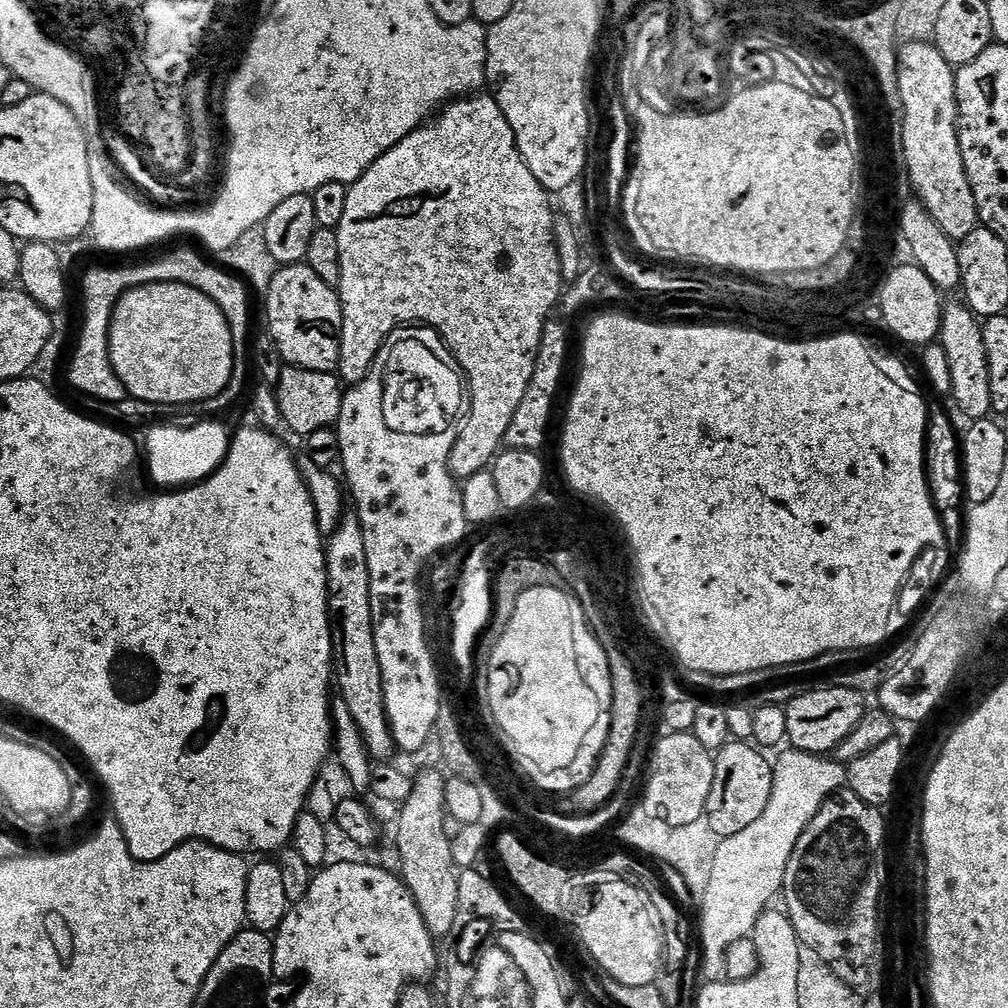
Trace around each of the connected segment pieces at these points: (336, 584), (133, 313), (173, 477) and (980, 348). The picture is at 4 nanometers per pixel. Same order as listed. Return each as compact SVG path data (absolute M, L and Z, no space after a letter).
M355 514L345 515L337 531L327 537L324 557L328 571L328 617L332 627L334 684L337 689L340 687L339 699L344 700L347 709L352 713L371 759L376 762L388 762L393 759L392 755L397 755L398 749L386 714L382 690L382 666L378 666L378 646L374 642L376 623L370 606L370 566L366 566L366 538L362 538L360 519Z
M170 282L130 289L116 304L110 358L131 399L165 406L200 406L212 400L227 388L236 365L224 311L197 288Z
M196 424L193 428L181 426L156 426L145 442L148 451L148 472L156 484L165 484L168 490L177 486L191 486L207 480L228 456L230 432L220 424Z
M958 302L958 304L952 304L943 309L940 318L940 334L938 337L938 343L946 350L946 359L950 362L950 382L952 383L952 395L950 397L951 403L956 403L956 408L965 416L965 421L971 422L974 420L987 420L993 415L992 403L990 402L990 366L986 366L986 342L982 342L982 324L981 321L970 311L968 305L964 302Z

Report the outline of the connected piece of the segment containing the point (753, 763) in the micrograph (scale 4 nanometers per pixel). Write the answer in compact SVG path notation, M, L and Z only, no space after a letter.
M729 742L715 753L714 786L710 786L710 798L704 811L713 837L739 834L755 822L762 810L766 810L766 802L770 802L774 764L763 755L767 756L759 747L748 742Z

